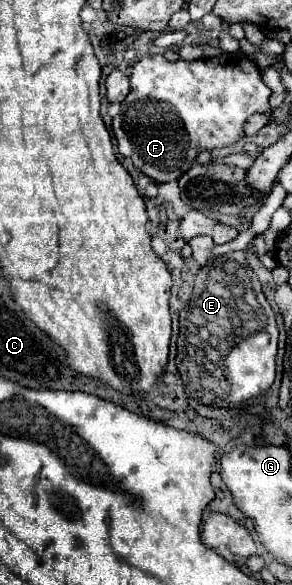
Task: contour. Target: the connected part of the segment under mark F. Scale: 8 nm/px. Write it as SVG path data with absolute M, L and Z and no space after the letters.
M161 54L145 56L131 68L131 92L121 102L119 114L113 118L113 132L119 144L119 154L129 156L133 164L153 182L179 180L191 168L197 154L203 150L225 148L243 136L243 126L251 114L271 114L271 88L261 80L259 66L247 54L219 54L193 62L169 62Z

